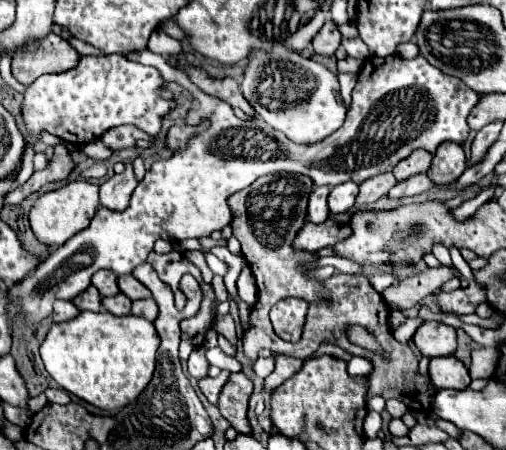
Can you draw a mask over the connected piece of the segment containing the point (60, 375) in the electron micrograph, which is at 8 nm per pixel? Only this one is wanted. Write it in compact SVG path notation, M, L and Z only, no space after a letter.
M81 312L77 318L53 324L41 344L45 370L67 392L101 408L115 410L131 404L149 384L155 370L159 334L141 316L113 316L109 312Z

